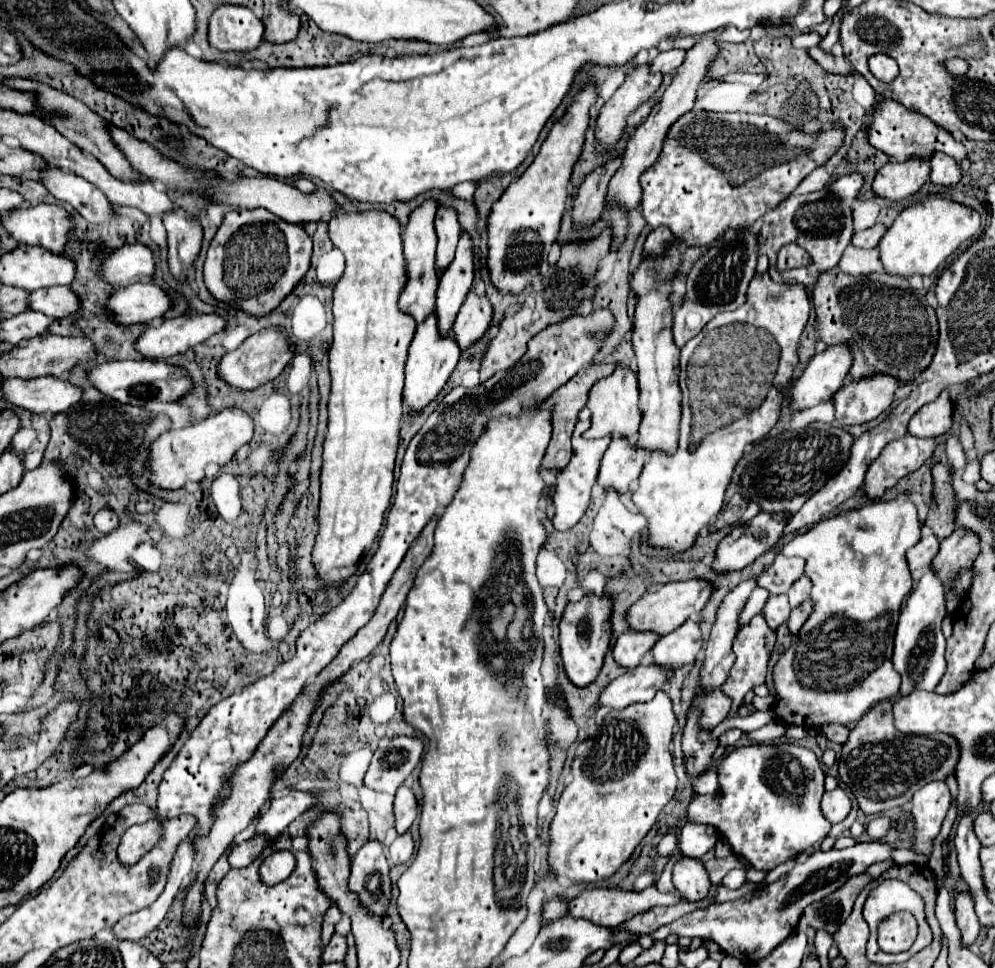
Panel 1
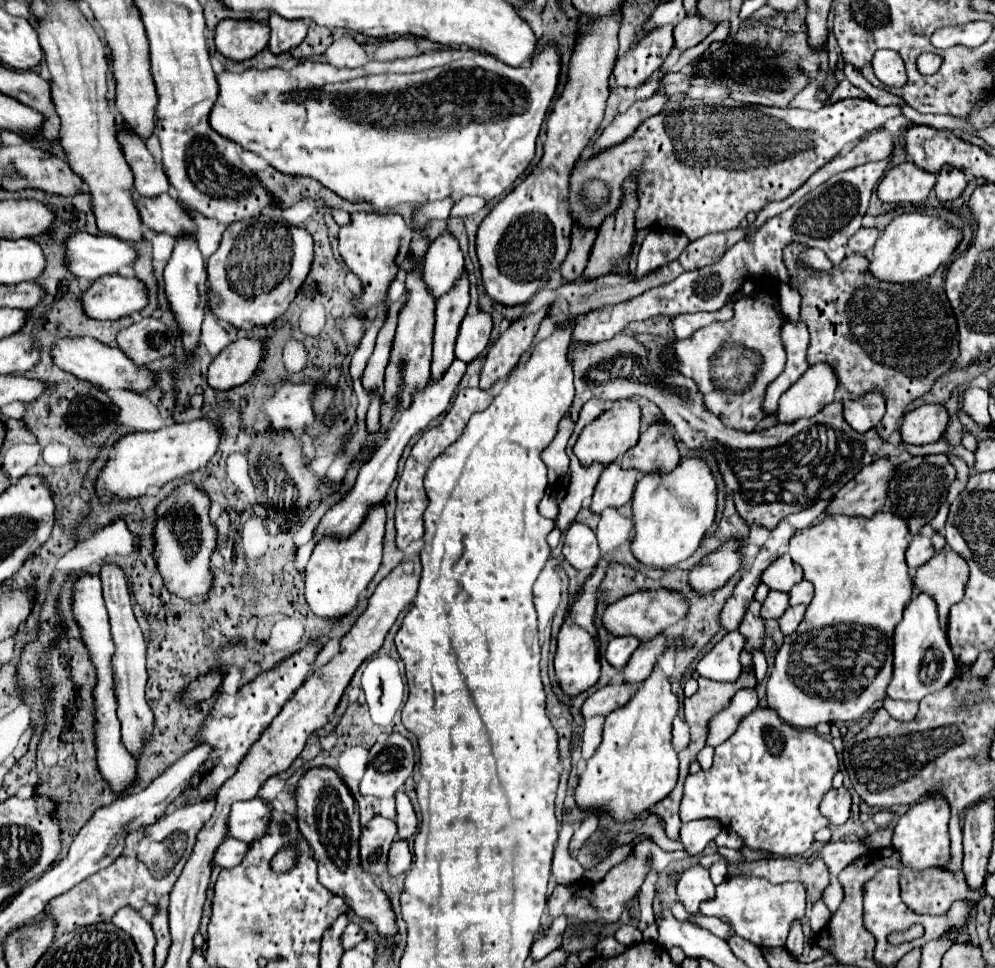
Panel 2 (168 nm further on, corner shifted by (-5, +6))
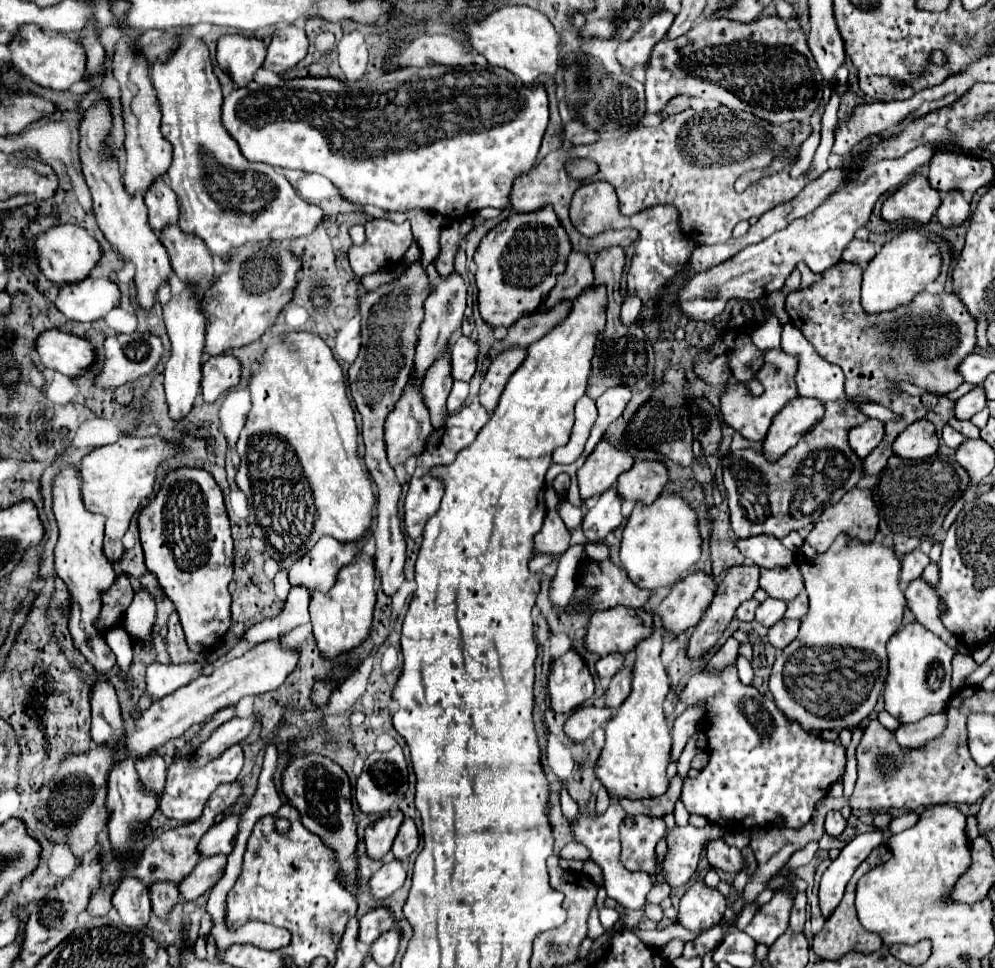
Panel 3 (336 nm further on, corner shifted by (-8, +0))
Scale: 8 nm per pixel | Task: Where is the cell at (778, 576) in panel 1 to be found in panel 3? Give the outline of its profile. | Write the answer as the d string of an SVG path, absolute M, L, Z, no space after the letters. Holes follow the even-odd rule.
M790 564L784 568L764 570L760 576L760 588L764 588L770 598L790 602L804 590L804 584L798 566Z

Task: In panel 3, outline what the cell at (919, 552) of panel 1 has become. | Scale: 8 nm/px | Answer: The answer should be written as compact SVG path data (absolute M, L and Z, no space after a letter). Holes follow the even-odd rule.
M914 550L914 552L906 554L906 556L902 558L900 586L904 588L904 586L906 586L906 584L910 584L912 580L920 578L920 576L922 576L922 572L924 572L924 568L926 568L928 564L930 564L930 558L928 558L928 554L924 554L924 552Z

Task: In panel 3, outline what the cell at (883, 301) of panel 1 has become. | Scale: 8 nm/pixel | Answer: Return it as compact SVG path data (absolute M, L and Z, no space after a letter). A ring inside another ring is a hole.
M838 262L836 266L824 270L822 278L816 284L792 292L786 298L786 310L790 314L790 322L804 334L804 338L816 348L816 352L820 356L824 356L828 362L838 364L842 368L842 372L846 376L844 392L848 396L866 396L866 398L872 398L872 402L878 402L878 404L890 408L892 412L902 414L904 422L888 422L886 436L880 442L880 446L876 446L876 450L872 450L870 456L866 456L862 460L864 476L876 476L886 466L888 458L892 456L892 442L896 440L896 436L908 424L922 420L936 406L936 402L938 402L936 394L956 390L964 382L960 378L960 374L956 374L956 370L952 370L952 366L956 366L956 362L960 362L960 358L964 358L964 354L970 354L974 350L976 318L966 310L966 306L962 304L962 300L956 294L948 294L948 292L942 292L942 294L922 292L916 296L916 302L912 302L912 306L900 306L900 310L892 310L892 314L864 314L864 310L860 306L860 278L862 278L860 266ZM898 380L914 382L916 386L928 388L930 392L936 392L936 394L926 394L920 398L912 398L906 392L900 392L898 396L888 394L888 388L896 388L894 382L898 382Z

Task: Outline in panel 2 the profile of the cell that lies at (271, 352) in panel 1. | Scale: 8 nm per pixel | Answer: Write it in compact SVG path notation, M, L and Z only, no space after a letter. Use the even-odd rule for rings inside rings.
M241 338L229 344L211 364L207 382L215 390L229 390L245 384L265 358L265 342L261 338Z

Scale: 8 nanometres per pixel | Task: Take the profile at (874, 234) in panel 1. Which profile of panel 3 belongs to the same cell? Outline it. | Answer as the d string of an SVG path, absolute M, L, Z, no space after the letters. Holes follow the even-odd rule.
M852 240L846 250L842 252L840 256L840 262L852 262L852 264L858 264L858 266L866 266L872 258L874 258L876 250L874 250L874 244L868 242L868 240Z

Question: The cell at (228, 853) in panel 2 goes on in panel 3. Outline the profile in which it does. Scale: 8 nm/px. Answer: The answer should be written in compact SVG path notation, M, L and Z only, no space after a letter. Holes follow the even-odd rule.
M226 856L202 858L200 864L196 864L194 870L180 882L180 886L178 886L180 896L186 902L202 896L206 890L210 890L222 878L224 866L226 866Z

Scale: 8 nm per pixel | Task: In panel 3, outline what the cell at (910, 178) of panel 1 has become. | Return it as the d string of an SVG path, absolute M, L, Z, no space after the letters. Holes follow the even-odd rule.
M914 174L882 204L882 218L886 222L914 220L918 224L928 224L940 204L940 194L932 190L928 180L922 174Z

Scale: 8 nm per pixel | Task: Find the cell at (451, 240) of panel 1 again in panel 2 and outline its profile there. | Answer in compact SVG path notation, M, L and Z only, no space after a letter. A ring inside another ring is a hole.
M443 232L433 240L425 254L425 284L429 284L435 298L445 294L457 276L463 272L463 252L451 232Z

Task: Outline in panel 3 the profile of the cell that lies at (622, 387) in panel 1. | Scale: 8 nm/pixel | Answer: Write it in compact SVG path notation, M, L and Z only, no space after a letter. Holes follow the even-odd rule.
M606 440L598 442L596 450L588 456L586 464L578 470L578 486L580 486L580 498L592 500L594 496L600 496L608 488L614 486L618 476L626 470L630 470L634 464L630 452L618 450Z

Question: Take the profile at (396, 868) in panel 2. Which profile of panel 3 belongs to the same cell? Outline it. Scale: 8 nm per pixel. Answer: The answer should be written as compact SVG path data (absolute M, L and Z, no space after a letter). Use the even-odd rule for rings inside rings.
M390 860L386 864L382 864L382 868L368 880L368 888L370 888L370 896L374 900L386 900L390 894L394 894L406 880L406 868L404 862L396 862Z

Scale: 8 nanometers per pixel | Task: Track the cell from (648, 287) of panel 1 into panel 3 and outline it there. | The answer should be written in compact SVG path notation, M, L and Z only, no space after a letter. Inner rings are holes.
M636 462L628 472L620 474L616 492L622 500L652 504L668 482L668 472L662 462Z

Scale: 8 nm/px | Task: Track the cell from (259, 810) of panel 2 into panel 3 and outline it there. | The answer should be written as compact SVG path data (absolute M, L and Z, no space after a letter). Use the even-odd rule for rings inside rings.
M226 816L220 824L212 826L200 840L198 854L206 858L216 854L228 856L232 852L232 842L236 840L236 822L238 822L238 816Z

